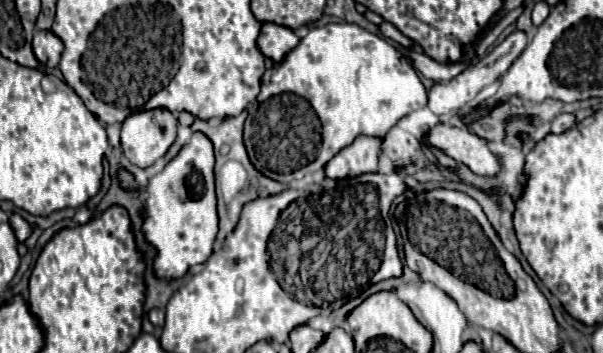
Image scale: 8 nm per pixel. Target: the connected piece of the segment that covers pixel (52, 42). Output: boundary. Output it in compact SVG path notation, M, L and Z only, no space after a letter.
M39 30L33 36L33 52L43 66L55 68L59 64L59 58L61 58L63 44L57 36L53 36L51 30Z

